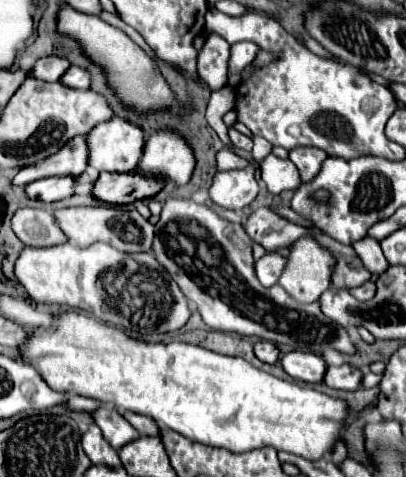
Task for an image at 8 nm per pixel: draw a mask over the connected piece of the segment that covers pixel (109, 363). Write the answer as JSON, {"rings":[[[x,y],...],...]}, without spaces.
{"rings":[[[75,311],[57,313],[53,315],[53,323],[49,327],[41,327],[29,333],[25,343],[19,347],[19,355],[25,363],[37,369],[51,389],[59,393],[91,397],[113,409],[151,417],[159,423],[159,427],[169,427],[191,441],[223,447],[233,453],[245,453],[271,445],[277,451],[287,451],[315,461],[321,459],[327,451],[333,451],[333,445],[339,439],[339,429],[347,417],[347,405],[343,401],[299,383],[277,379],[265,371],[255,369],[241,357],[219,355],[209,349],[179,341],[145,343],[129,337],[117,327],[103,325],[89,315]]]}

